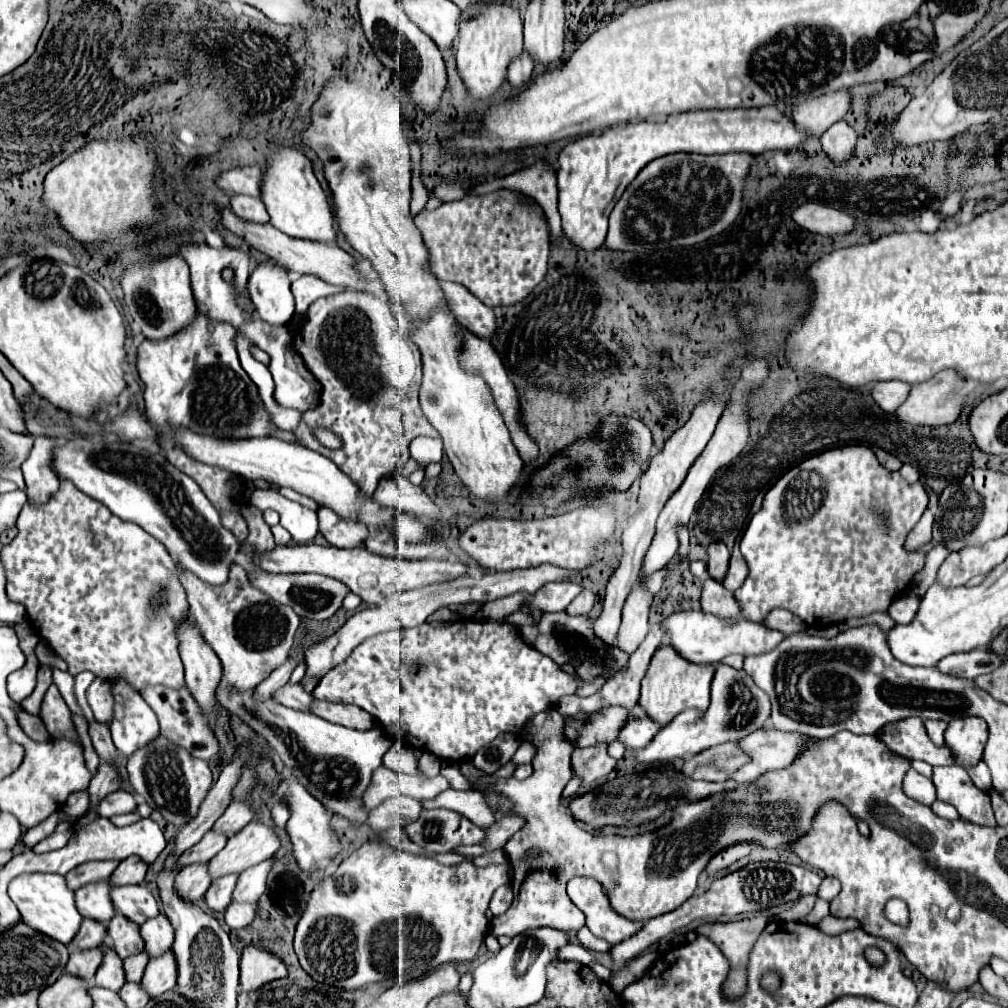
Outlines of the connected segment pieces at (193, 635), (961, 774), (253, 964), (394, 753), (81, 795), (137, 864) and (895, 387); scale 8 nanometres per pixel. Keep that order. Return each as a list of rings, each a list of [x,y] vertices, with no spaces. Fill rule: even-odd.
[[[192,620],[182,622],[182,626],[178,626],[176,630],[176,636],[180,640],[180,658],[186,672],[186,686],[194,694],[202,710],[212,718],[216,706],[214,690],[218,688],[222,676],[222,664],[218,662],[218,656],[214,654],[210,644],[204,642]]]
[[[934,766],[932,782],[936,786],[938,800],[952,804],[964,820],[992,828],[996,826],[996,820],[992,820],[988,792],[978,790],[966,770],[960,766]]]
[[[248,946],[242,952],[240,958],[240,988],[242,992],[250,994],[264,984],[270,984],[272,980],[286,978],[288,970],[282,960],[278,960],[274,954],[264,952],[262,948]]]
[[[402,740],[394,742],[394,746],[384,754],[382,764],[384,764],[386,768],[398,772],[398,774],[412,774],[412,776],[418,774],[414,748],[411,748],[410,744],[402,742]]]
[[[88,790],[70,794],[70,798],[68,798],[66,806],[64,806],[64,810],[66,810],[66,812],[72,816],[72,818],[82,816],[82,814],[84,814],[88,808],[90,808],[90,796],[88,796]]]
[[[130,856],[118,864],[118,868],[110,876],[110,886],[128,886],[128,884],[142,884],[148,866],[140,862],[138,856]]]
[[[888,380],[888,382],[876,382],[872,386],[872,398],[876,400],[876,404],[886,412],[886,414],[894,414],[896,408],[908,398],[910,394],[910,384],[900,382],[900,380]]]

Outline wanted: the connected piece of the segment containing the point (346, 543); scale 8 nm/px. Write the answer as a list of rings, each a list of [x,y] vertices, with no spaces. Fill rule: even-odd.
[[[318,504],[318,520],[320,520],[320,532],[324,534],[328,544],[336,548],[362,546],[362,542],[370,534],[366,524],[356,522],[356,520],[338,518],[338,514],[332,508],[322,506],[322,504]]]

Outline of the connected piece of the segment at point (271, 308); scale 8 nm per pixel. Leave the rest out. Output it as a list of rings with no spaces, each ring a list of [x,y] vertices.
[[[274,260],[258,262],[246,288],[262,320],[274,326],[284,326],[290,322],[294,314],[294,298],[290,292],[288,270],[282,264]]]

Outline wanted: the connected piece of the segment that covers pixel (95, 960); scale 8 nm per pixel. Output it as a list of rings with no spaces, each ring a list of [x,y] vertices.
[[[94,948],[94,950],[72,950],[70,952],[70,960],[66,964],[66,974],[70,976],[78,976],[86,982],[92,980],[92,976],[96,974],[98,966],[102,962],[102,952],[100,948]]]

